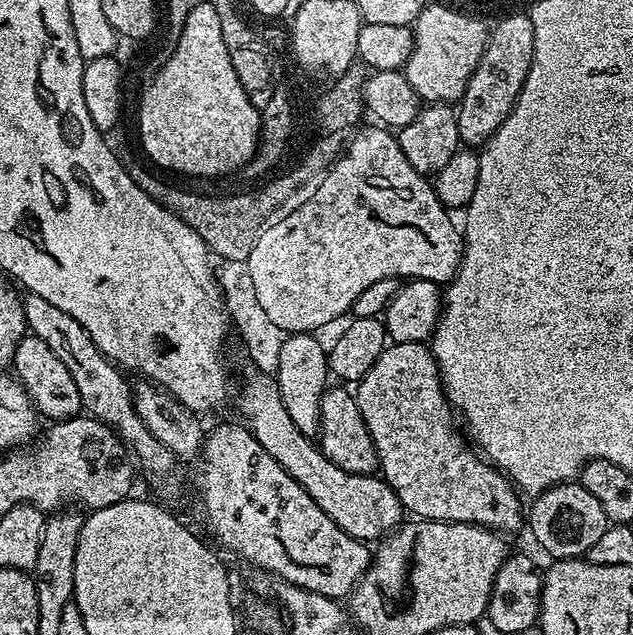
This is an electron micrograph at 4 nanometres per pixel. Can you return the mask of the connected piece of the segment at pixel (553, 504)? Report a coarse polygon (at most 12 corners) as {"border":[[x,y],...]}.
{"border":[[579,483],[533,498],[528,529],[554,559],[604,535],[600,500]]}

